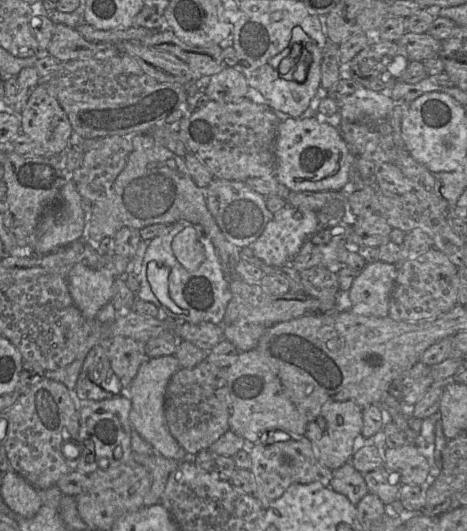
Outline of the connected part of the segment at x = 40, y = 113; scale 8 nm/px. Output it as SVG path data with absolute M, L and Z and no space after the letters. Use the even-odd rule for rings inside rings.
M41 82L35 87L19 117L21 132L48 151L61 152L69 146L73 128L46 84Z

